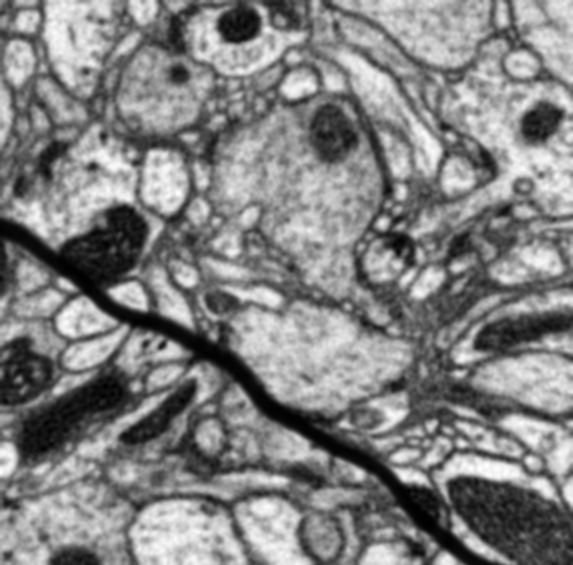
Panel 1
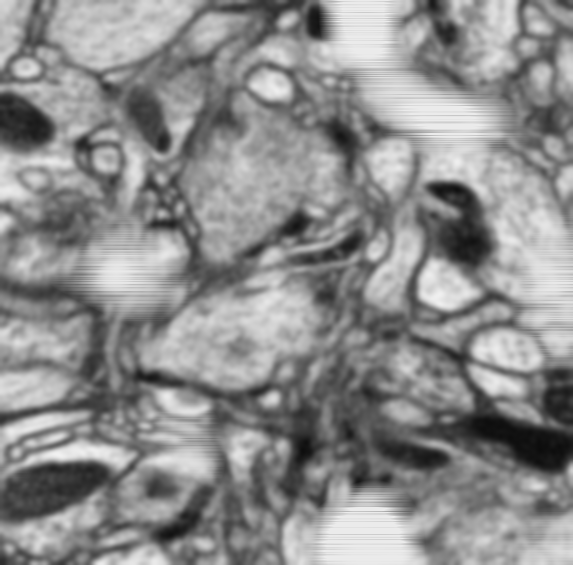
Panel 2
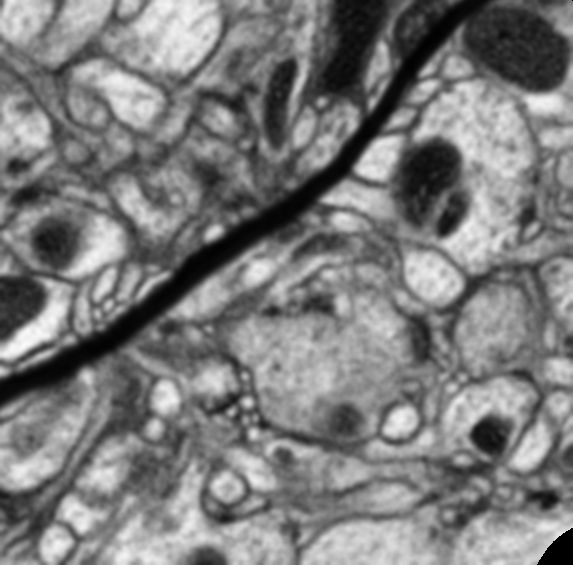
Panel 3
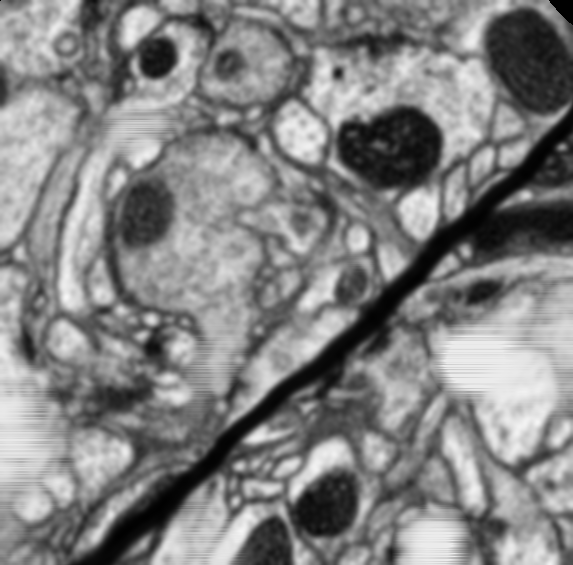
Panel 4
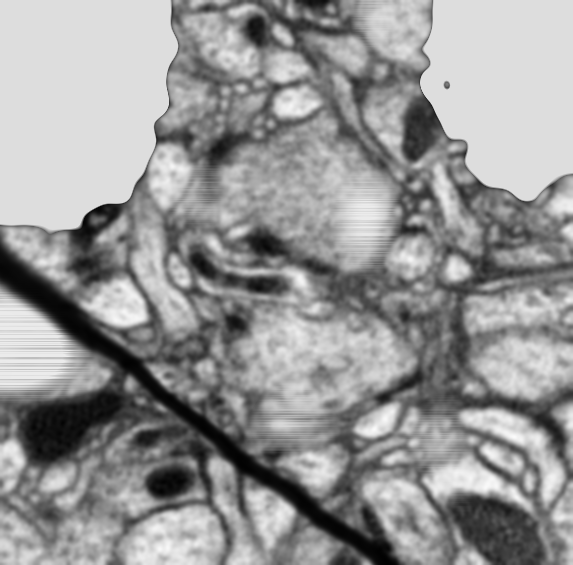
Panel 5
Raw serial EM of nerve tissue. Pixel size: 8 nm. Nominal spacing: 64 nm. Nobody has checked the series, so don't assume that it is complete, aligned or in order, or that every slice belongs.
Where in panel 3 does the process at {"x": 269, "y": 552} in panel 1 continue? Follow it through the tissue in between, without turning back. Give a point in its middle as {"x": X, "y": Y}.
{"x": 135, "y": 101}

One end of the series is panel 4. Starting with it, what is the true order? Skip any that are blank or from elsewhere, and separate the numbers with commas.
4, 1, 3, 2, 5

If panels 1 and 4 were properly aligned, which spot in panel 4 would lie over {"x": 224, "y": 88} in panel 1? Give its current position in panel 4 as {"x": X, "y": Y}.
{"x": 200, "y": 100}

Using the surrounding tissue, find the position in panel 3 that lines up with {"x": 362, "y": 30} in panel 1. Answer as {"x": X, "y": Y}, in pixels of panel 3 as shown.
{"x": 388, "y": 502}

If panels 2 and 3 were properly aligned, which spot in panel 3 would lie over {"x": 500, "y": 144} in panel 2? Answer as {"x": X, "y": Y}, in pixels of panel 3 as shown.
{"x": 528, "y": 214}

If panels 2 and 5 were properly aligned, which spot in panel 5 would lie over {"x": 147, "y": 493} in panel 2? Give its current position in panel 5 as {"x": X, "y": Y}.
{"x": 417, "y": 528}

